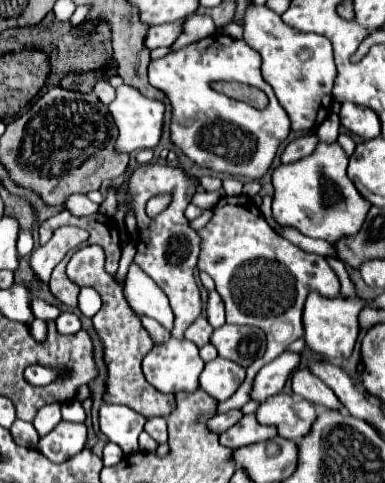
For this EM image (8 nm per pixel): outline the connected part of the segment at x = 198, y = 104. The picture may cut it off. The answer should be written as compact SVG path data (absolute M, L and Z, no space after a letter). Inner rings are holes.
M223 33L209 35L163 59L151 61L149 83L165 91L173 107L171 141L197 165L249 179L261 179L271 167L279 145L289 135L289 117L275 93L263 81L259 65L259 53L255 53L245 41L231 39ZM213 81L239 81L263 89L269 97L269 105L265 109L255 109L247 103L235 101L213 91L209 87Z

